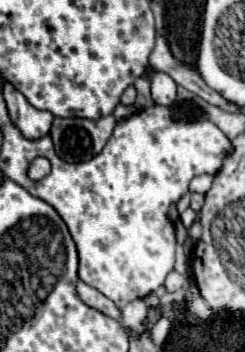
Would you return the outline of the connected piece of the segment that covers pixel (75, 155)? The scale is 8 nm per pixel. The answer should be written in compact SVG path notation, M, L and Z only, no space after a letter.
M114 116L100 120L86 118L54 118L50 136L56 146L56 154L66 162L86 162L94 158L108 142L116 126Z

